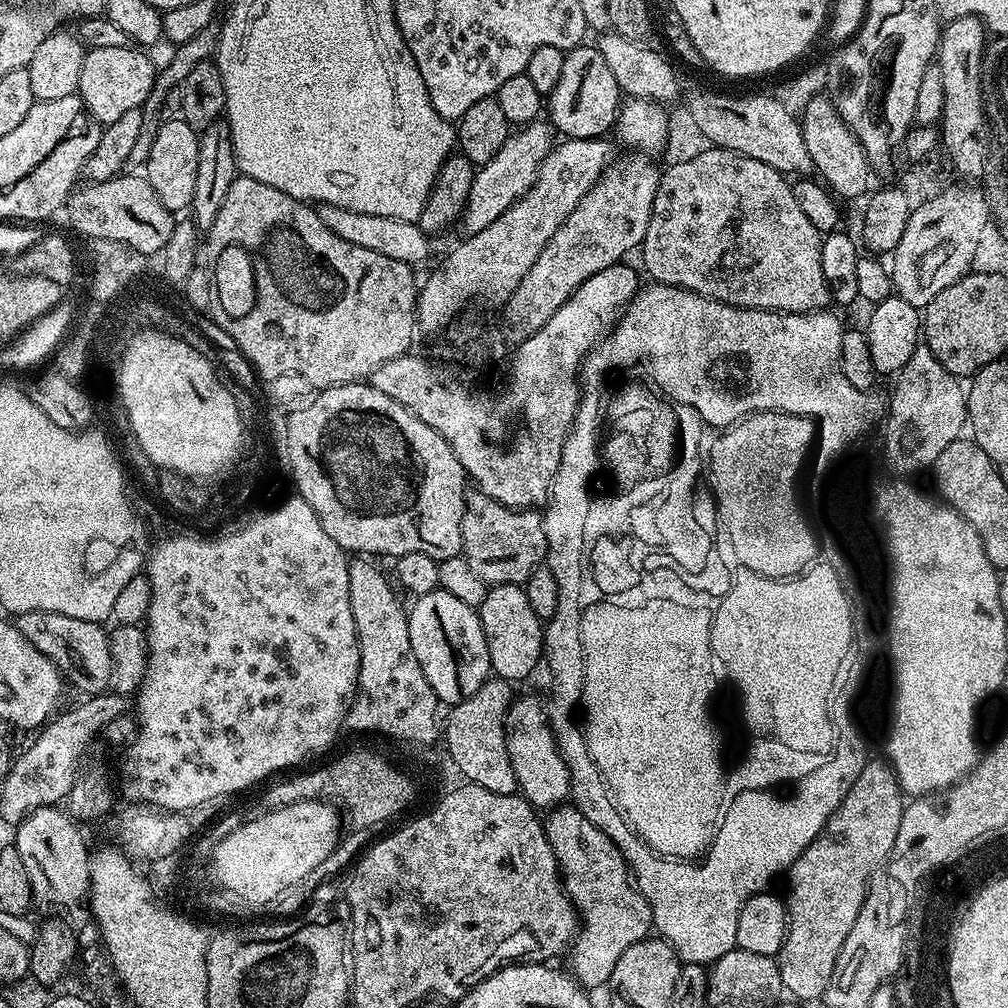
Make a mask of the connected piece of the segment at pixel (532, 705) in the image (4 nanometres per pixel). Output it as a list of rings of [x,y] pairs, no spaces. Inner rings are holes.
[[[517,695],[508,709],[506,735],[519,795],[537,810],[551,810],[565,803],[572,791],[570,770],[556,745],[545,701],[536,696]]]

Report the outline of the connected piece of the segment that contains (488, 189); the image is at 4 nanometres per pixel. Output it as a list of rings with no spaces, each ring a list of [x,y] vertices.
[[[537,118],[508,135],[506,142],[502,142],[502,150],[498,150],[498,154],[494,154],[490,162],[479,165],[472,177],[468,205],[464,207],[464,214],[458,221],[459,227],[464,227],[465,237],[478,234],[478,230],[486,230],[486,226],[490,226],[494,218],[501,216],[514,201],[530,191],[540,176],[542,162],[552,153],[552,136],[554,137],[554,129],[551,123]]]

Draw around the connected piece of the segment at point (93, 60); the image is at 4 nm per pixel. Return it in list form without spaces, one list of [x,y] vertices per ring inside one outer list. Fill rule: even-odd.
[[[136,46],[89,47],[85,51],[78,95],[97,124],[107,126],[118,122],[122,114],[135,108],[140,109],[146,102],[155,82],[157,69],[152,68],[151,62],[140,52],[143,51]]]

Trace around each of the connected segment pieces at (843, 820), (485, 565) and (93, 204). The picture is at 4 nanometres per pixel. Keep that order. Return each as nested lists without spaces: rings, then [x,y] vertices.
[[[869,759],[868,763],[859,769],[858,778],[852,781],[846,798],[842,798],[838,810],[834,810],[816,841],[806,846],[787,870],[788,928],[784,944],[778,953],[778,963],[783,991],[788,996],[790,994],[800,1000],[816,1001],[823,997],[826,986],[830,986],[830,974],[834,974],[834,962],[838,962],[842,942],[846,942],[846,934],[850,934],[858,912],[862,910],[862,902],[868,892],[868,881],[874,873],[880,871],[880,865],[887,860],[894,846],[894,838],[898,838],[898,826],[902,822],[906,796],[900,791],[900,784],[896,781],[891,764],[880,760]]]
[[[472,490],[466,496],[464,513],[464,546],[462,554],[478,578],[488,585],[523,585],[534,570],[545,563],[548,555],[546,530],[541,513],[536,510],[507,508],[494,502],[485,492]]]
[[[121,174],[106,182],[89,183],[88,188],[81,187],[73,191],[67,205],[68,220],[84,236],[93,236],[93,241],[112,240],[114,243],[125,243],[145,258],[160,254],[170,241],[174,225],[173,213],[158,202],[154,186],[150,186],[147,175],[128,176]]]

